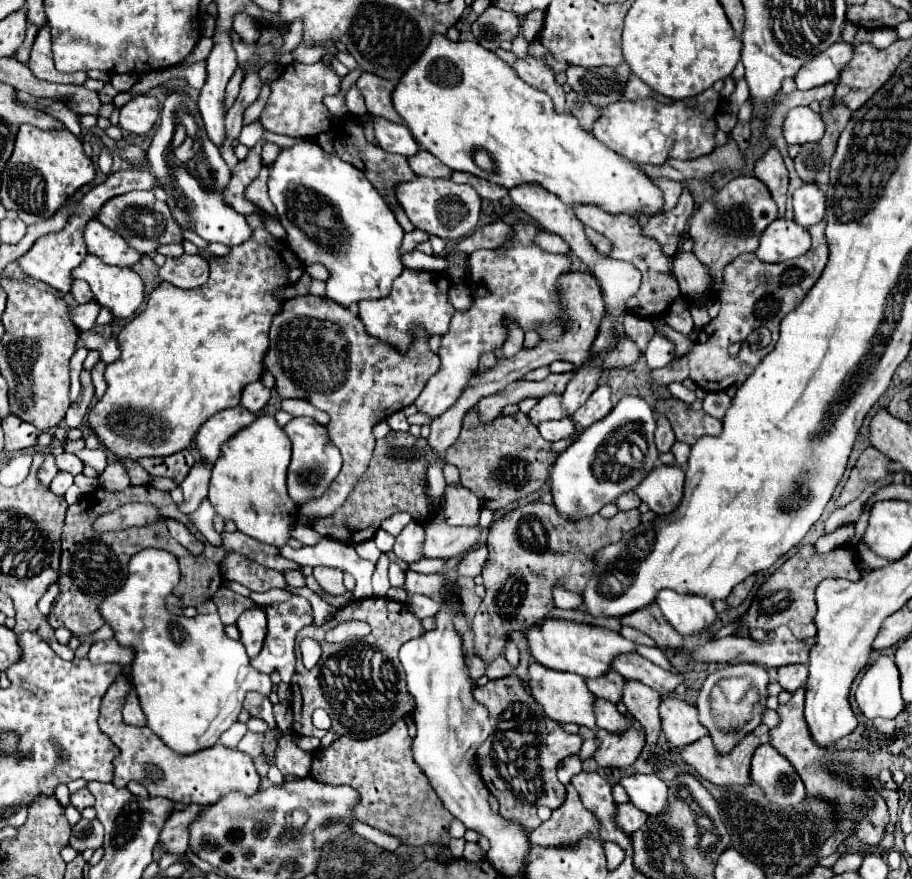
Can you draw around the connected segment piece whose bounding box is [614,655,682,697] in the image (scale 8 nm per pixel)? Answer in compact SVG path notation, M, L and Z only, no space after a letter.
M622 655L614 661L614 669L624 679L636 679L660 693L660 697L668 697L674 693L676 685L682 683L682 675L672 675L666 669L660 669L652 661L642 655Z

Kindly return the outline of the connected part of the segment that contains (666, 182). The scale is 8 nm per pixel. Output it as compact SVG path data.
M660 177L660 179L656 179L654 183L656 183L656 185L662 189L662 193L664 193L664 209L672 209L672 207L676 205L682 189L684 189L682 183L672 181L672 179L666 179L666 177Z

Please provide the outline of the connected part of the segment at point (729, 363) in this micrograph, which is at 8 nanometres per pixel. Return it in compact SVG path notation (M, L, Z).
M826 221L812 225L812 247L802 257L782 261L782 263L766 263L760 261L754 253L744 253L724 269L724 283L720 291L720 313L716 319L712 319L698 335L698 341L682 359L676 359L668 363L662 369L650 371L650 381L656 385L668 387L674 381L692 379L698 387L704 391L724 391L732 385L742 383L758 365L758 361L768 353L768 349L762 351L750 351L746 345L742 347L740 355L732 357L728 353L728 347L736 341L746 339L754 329L768 327L772 331L772 345L778 337L778 327L784 315L788 315L792 309L800 305L800 301L806 297L806 293L812 289L812 285L822 275L826 261L828 261L828 245L824 239L824 227Z

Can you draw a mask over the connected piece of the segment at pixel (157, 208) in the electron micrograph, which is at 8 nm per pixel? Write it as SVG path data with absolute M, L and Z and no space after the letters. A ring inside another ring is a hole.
M132 191L132 193L110 199L100 209L98 221L102 225L106 225L108 229L120 231L124 235L126 243L132 249L136 249L138 253L144 253L144 255L154 253L164 243L180 243L182 241L180 225L176 225L174 217L172 217L172 211L168 209L166 203L158 201L152 191Z

